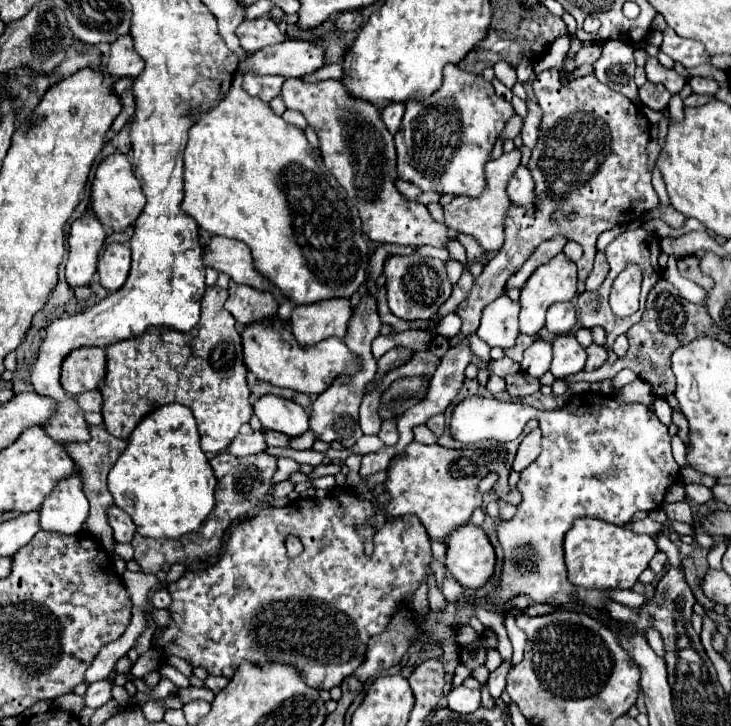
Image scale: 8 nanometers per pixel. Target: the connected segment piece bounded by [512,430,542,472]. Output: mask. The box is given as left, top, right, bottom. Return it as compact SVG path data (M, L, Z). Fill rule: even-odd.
M532 430L528 436L524 436L524 440L520 442L514 466L512 466L514 472L522 472L532 460L536 460L536 456L540 454L540 440L542 440L540 430Z

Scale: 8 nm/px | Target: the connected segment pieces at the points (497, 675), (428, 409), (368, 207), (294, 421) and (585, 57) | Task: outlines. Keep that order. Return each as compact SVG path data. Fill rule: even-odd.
M504 660L504 662L490 674L490 678L488 678L488 688L490 688L492 698L498 698L500 692L504 690L504 682L506 682L506 676L508 676L510 668L512 668L512 660Z
M550 68L540 72L532 84L536 100L544 110L540 140L532 150L532 158L528 162L528 170L536 180L536 216L530 220L522 220L522 208L510 208L506 218L506 240L502 252L498 250L498 254L484 266L482 276L474 282L470 298L456 308L462 318L462 342L444 354L440 366L432 376L426 400L412 406L398 418L398 444L386 446L380 452L366 454L362 458L362 478L386 470L392 456L402 452L412 442L412 428L418 424L426 424L430 416L446 410L446 406L452 402L464 382L464 368L470 364L472 352L468 348L466 336L470 332L476 332L482 308L502 294L508 276L512 276L512 272L516 272L542 242L552 240L560 234L582 246L584 254L576 262L578 294L582 294L584 280L588 278L596 256L598 236L614 226L640 222L648 210L658 206L658 196L650 182L646 150L650 140L650 122L636 104L626 96L620 96L620 92L612 92L612 88L600 84L594 74L574 78L568 86L562 86L558 70Z
M286 78L282 86L282 98L286 108L302 112L308 126L312 126L318 134L324 166L358 208L362 230L366 236L370 236L370 240L400 246L448 248L448 226L436 222L424 204L406 200L400 196L400 192L396 192L394 182L398 174L394 136L386 130L376 108L348 100L348 92L344 92L340 80L308 84L300 78Z
M266 394L254 402L254 414L266 430L278 430L290 436L302 436L308 430L308 414L294 400Z
M592 44L590 46L582 46L580 52L574 56L576 68L580 68L582 64L594 64L600 58L600 52L602 52L601 45Z

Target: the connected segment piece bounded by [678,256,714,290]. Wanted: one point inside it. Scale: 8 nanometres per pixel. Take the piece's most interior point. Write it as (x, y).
(688, 266)

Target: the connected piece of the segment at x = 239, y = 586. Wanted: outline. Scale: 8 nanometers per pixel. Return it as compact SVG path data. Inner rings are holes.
M334 488L326 498L298 498L290 504L286 504L284 508L266 508L266 512L262 512L260 516L248 518L244 522L238 524L238 528L230 534L228 544L222 552L222 556L218 558L218 562L214 566L208 568L194 568L194 570L186 570L176 582L172 582L168 586L170 596L172 596L172 622L170 626L166 626L166 630L162 632L162 636L158 638L158 652L170 656L176 654L184 660L188 660L192 666L204 666L208 670L208 674L214 676L226 676L232 678L236 668L240 666L242 660L250 660L250 662L288 662L288 664L296 664L296 668L300 668L304 672L304 680L308 680L308 684L312 684L312 688L318 690L330 690L334 686L340 686L344 678L348 678L350 674L354 674L354 670L364 662L366 656L366 646L368 640L376 634L382 634L390 620L394 618L394 614L398 610L408 610L414 614L416 624L422 624L430 612L430 604L428 604L428 576L432 574L430 562L432 562L432 548L430 548L430 538L428 532L424 528L424 524L420 522L418 516L414 514L406 514L400 518L390 518L386 520L380 528L376 528L372 542L374 542L374 554L372 556L364 556L364 538L358 534L358 526L374 526L372 516L376 516L376 508L370 500L360 500L352 490L348 488ZM288 534L296 534L302 544L304 544L304 552L298 558L288 558L286 556L286 546L284 540Z

